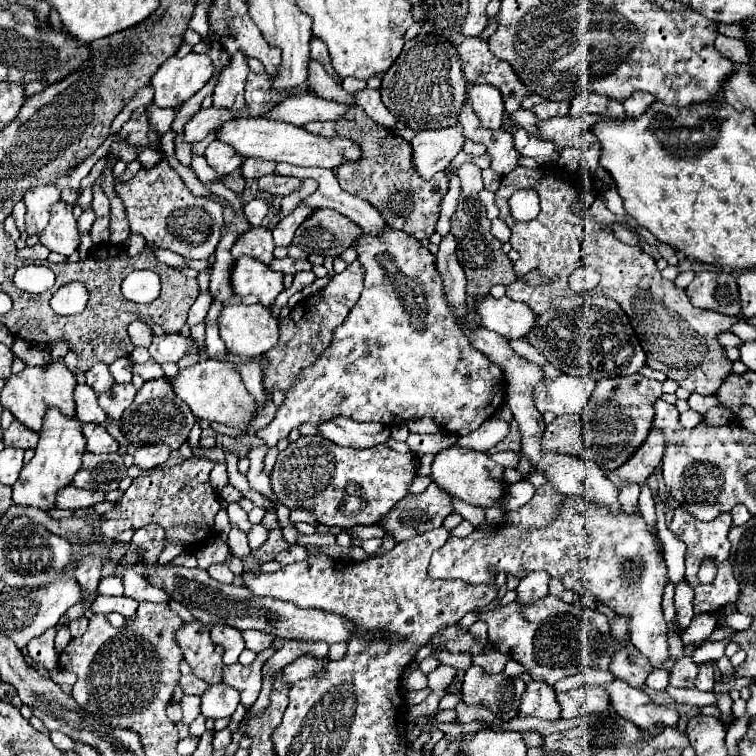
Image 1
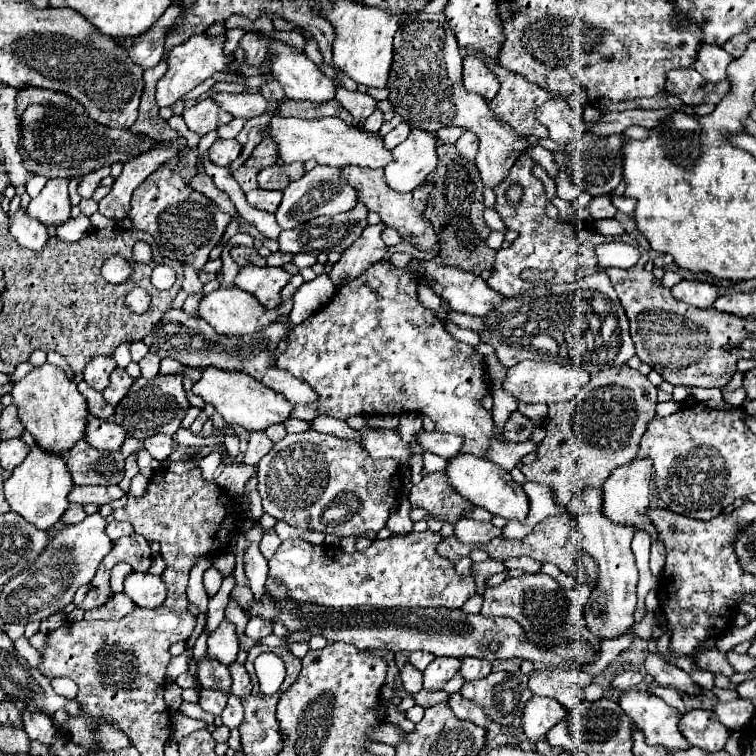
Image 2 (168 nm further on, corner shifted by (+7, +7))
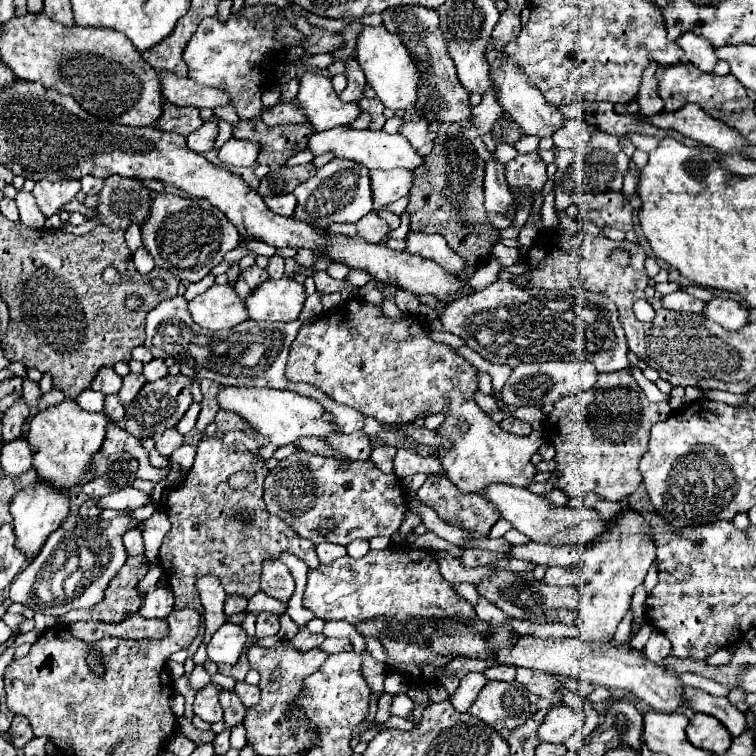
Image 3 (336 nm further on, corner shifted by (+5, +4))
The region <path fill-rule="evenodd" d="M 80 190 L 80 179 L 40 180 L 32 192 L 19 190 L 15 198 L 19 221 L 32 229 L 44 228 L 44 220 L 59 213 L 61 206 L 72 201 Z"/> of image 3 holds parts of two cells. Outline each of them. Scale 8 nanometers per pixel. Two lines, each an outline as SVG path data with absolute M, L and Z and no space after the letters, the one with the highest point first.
M60 179L35 182L32 192L36 197L37 207L40 207L42 214L49 218L53 214L59 213L61 206L72 201L80 190L80 179Z
M19 190L15 201L19 210L19 221L32 229L44 228L46 217L40 211L40 207L37 207L36 197L33 192Z

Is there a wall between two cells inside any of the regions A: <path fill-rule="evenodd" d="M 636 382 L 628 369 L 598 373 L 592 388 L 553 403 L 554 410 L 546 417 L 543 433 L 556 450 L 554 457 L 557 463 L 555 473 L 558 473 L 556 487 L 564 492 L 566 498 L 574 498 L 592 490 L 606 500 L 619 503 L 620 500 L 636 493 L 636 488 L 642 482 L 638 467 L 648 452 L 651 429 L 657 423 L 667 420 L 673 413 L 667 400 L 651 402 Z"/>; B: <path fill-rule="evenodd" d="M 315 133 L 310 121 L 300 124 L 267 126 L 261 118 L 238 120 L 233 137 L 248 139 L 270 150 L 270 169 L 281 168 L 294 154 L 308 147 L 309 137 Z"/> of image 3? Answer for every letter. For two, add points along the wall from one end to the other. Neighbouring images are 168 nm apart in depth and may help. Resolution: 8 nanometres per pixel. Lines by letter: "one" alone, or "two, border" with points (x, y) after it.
A: one
B: one

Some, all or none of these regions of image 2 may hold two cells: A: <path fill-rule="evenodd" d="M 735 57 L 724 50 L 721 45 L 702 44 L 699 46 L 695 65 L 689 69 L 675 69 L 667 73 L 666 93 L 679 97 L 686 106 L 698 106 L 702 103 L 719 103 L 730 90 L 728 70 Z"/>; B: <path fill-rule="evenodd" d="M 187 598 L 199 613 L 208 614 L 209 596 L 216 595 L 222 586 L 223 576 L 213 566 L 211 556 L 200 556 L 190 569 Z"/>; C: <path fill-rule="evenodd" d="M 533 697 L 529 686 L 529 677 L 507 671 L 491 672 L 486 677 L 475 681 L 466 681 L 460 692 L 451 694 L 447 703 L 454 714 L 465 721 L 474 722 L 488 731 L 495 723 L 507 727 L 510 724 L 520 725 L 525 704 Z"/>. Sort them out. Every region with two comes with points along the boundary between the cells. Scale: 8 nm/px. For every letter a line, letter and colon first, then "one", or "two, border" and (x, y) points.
A: two, border (692, 67), (712, 82), (718, 82), (727, 78)
B: two, border (212, 566), (202, 576), (202, 586), (209, 595)
C: two, border (459, 693), (466, 699), (477, 703), (483, 712), (494, 721)

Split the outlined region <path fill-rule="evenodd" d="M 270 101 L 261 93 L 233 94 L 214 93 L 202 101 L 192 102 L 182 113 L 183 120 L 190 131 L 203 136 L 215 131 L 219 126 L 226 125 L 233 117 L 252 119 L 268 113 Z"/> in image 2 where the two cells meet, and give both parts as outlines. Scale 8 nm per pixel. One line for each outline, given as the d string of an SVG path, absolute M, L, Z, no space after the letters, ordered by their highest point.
M217 92L210 96L215 104L221 105L222 109L230 113L233 117L242 119L252 119L260 117L264 113L268 113L270 109L270 101L264 98L261 93L255 94L233 94L225 92Z
M211 98L192 102L182 113L183 120L190 131L203 136L209 131L215 131L219 126L226 125L233 120L233 116L222 109L221 105L215 104Z

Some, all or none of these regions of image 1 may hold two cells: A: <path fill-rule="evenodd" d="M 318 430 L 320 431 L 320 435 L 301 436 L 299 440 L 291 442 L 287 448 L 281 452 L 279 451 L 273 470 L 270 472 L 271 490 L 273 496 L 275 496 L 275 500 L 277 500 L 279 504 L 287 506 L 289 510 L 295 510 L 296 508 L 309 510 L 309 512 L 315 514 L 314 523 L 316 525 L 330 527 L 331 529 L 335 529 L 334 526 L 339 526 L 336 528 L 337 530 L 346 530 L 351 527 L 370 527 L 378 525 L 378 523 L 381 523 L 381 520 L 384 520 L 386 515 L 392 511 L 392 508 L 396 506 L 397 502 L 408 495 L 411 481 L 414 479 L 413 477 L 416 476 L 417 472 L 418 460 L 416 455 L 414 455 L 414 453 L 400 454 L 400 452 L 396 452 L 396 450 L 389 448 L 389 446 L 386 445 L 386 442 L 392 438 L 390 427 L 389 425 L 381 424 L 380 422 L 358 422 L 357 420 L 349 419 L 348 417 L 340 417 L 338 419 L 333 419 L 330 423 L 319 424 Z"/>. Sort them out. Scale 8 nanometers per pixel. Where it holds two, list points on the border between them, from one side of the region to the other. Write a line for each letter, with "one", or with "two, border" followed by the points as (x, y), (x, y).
A: two, border (319, 435), (339, 445), (353, 448), (366, 448), (378, 446), (382, 443), (385, 444)

